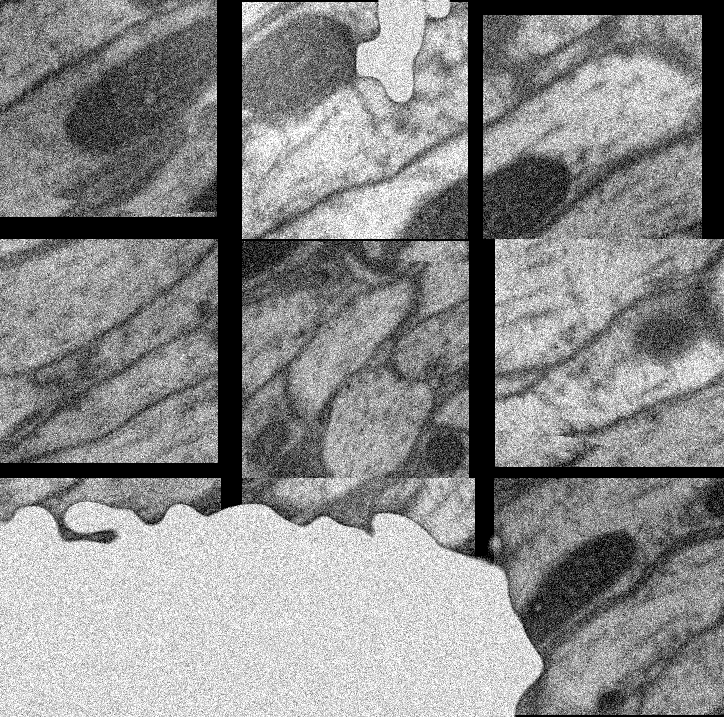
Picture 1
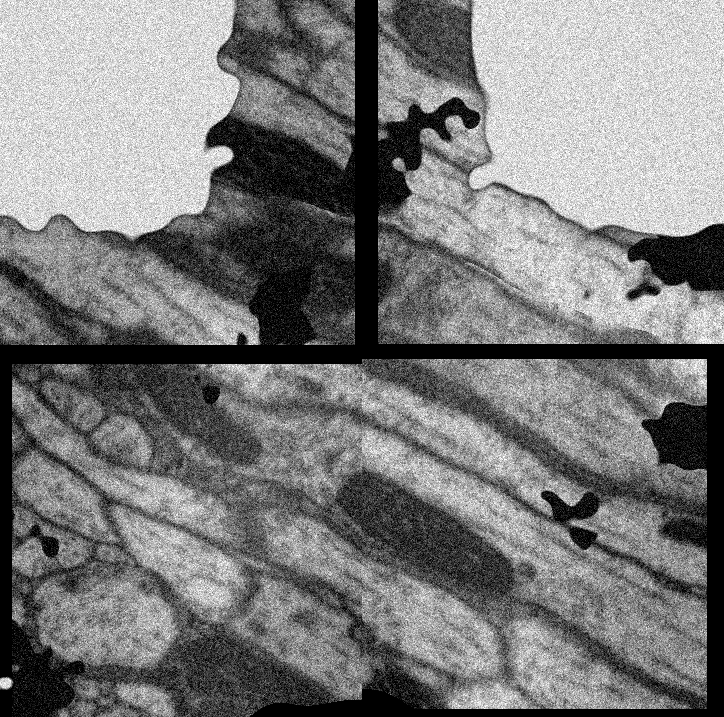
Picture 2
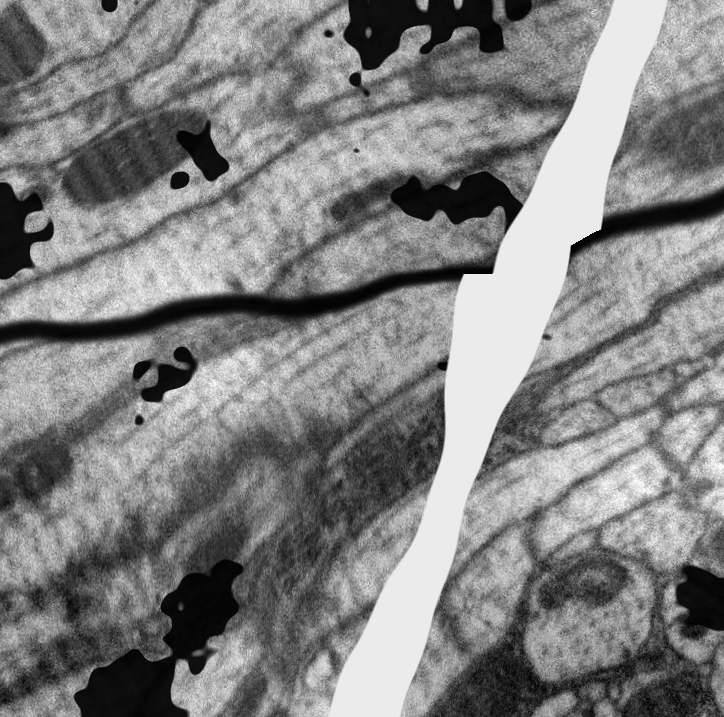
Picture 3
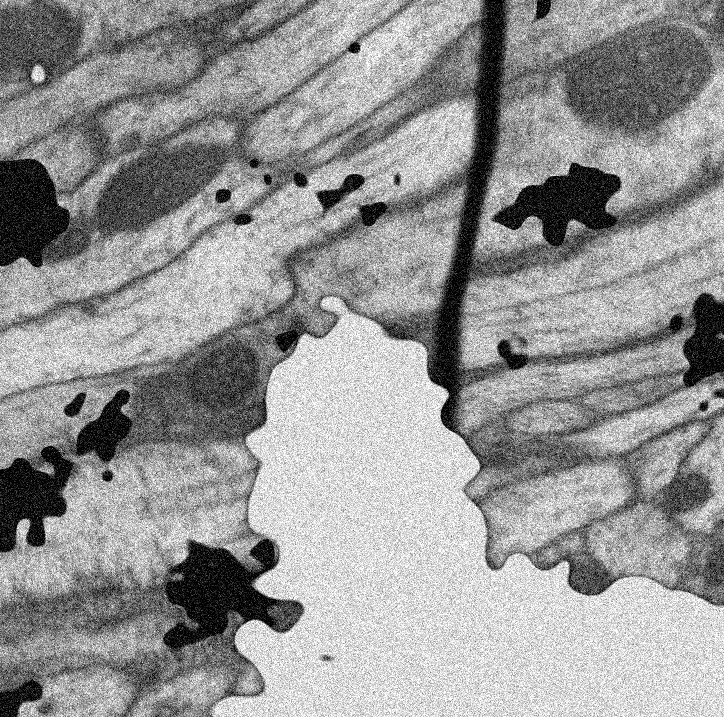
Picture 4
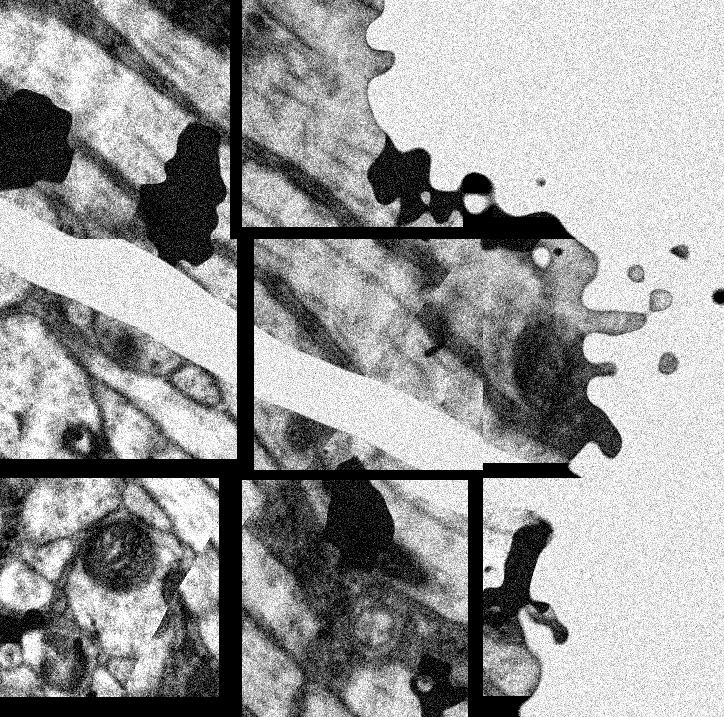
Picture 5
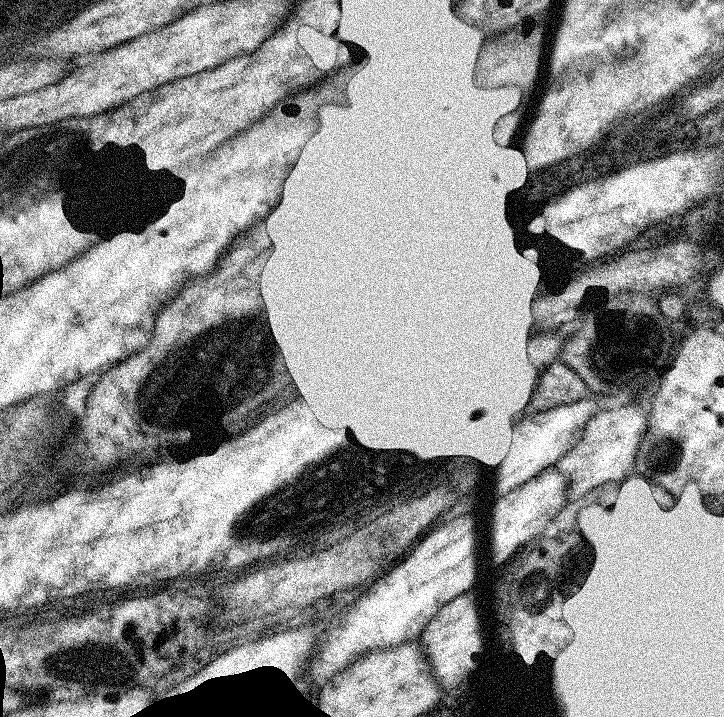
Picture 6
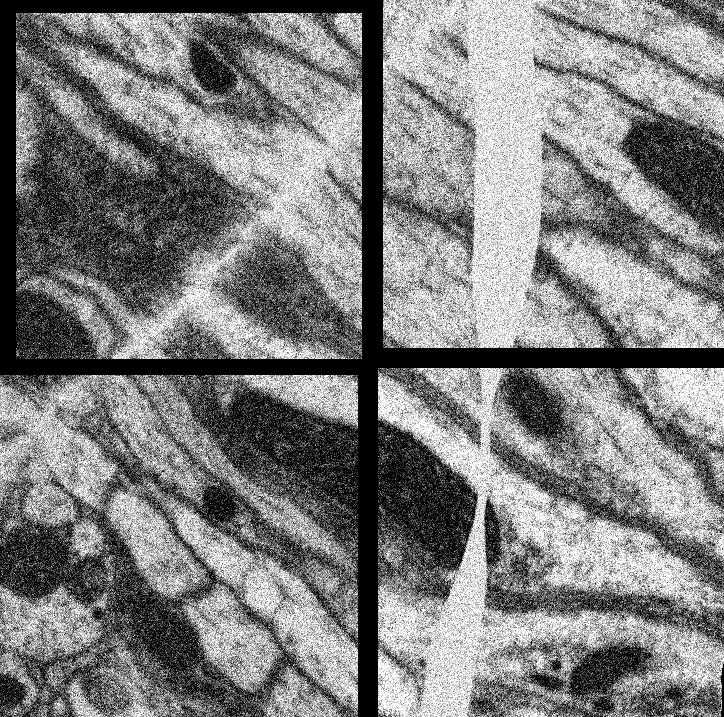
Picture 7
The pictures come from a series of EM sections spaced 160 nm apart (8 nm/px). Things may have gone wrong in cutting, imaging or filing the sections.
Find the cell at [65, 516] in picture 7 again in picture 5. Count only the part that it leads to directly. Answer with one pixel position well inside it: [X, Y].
[135, 500]

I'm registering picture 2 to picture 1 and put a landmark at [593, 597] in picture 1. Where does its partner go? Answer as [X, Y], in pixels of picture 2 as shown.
[372, 533]

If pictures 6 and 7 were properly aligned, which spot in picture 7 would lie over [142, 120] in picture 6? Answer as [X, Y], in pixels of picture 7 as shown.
[578, 111]

